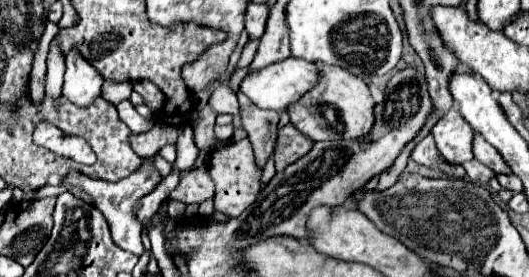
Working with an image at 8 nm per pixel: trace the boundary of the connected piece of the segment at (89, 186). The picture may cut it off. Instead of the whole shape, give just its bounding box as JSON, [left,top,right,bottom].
[24,163,161,256]

